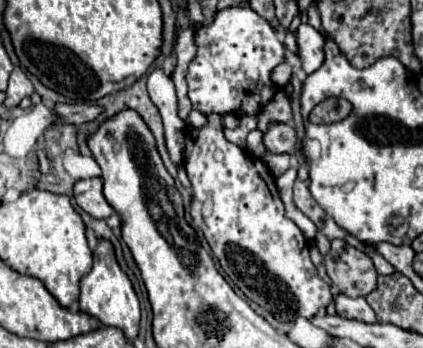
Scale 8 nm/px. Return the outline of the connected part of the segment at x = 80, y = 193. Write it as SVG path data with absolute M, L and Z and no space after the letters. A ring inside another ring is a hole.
M87 178L87 180L77 180L73 186L75 202L93 218L107 218L115 210L105 202L103 196L103 182L101 178Z

